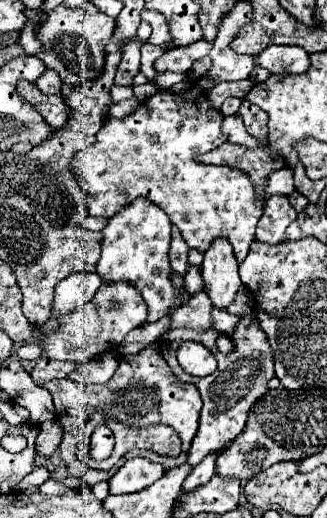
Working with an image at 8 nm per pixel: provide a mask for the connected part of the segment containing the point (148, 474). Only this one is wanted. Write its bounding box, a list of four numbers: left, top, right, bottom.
[108,457,164,495]

